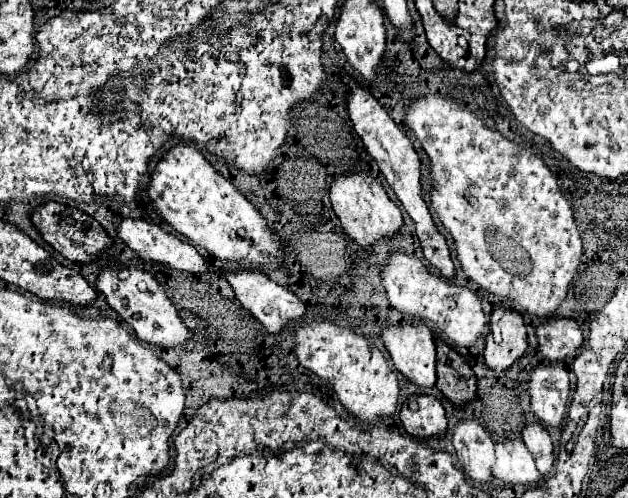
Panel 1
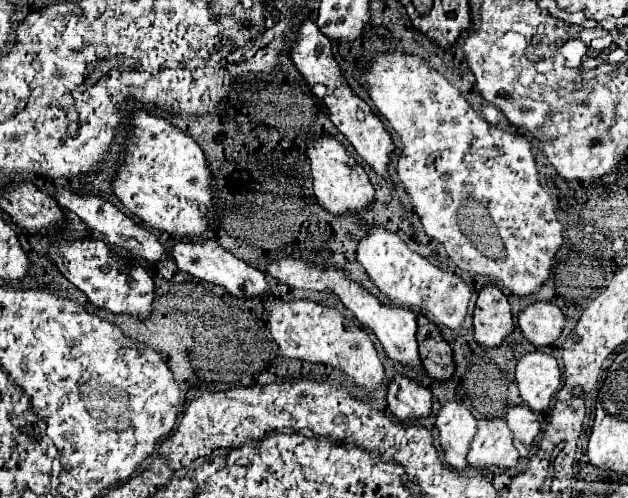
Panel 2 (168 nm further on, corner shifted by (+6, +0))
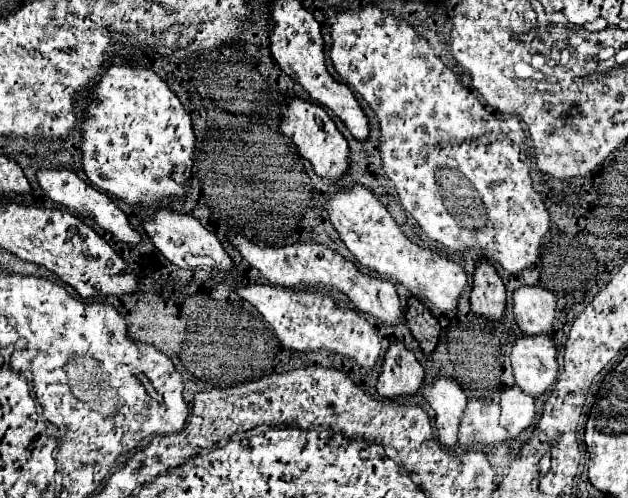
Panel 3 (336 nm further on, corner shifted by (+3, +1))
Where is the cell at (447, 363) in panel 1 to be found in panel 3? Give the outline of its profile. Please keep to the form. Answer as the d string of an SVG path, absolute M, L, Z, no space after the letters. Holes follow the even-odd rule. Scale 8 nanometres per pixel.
M410 298L406 310L406 324L412 330L412 336L418 340L420 350L426 356L432 354L438 346L438 338L442 332L438 320L432 316L430 310L426 310L426 306L418 298Z

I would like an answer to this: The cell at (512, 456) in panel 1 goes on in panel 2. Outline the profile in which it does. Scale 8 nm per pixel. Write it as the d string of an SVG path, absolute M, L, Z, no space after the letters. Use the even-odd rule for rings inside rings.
M479 419L477 433L469 445L467 463L471 467L513 467L519 461L519 453L513 447L513 435L503 419Z

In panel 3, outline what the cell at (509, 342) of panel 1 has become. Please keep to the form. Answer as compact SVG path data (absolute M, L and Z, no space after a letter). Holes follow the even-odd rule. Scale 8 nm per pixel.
M480 260L476 264L470 306L474 314L488 320L500 320L506 312L506 288L494 266L486 260Z

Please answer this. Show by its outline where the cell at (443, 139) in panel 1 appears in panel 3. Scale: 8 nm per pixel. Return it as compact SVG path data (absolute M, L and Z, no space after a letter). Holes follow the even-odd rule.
M372 6L338 12L330 8L326 10L326 18L332 28L332 64L344 82L362 94L376 112L380 120L384 172L394 182L400 202L416 218L428 238L460 252L478 250L488 262L498 262L510 274L534 266L540 260L542 238L550 232L550 212L546 210L542 196L532 188L530 164L533 155L520 120L516 116L498 120L488 112L476 96L462 88L456 74L444 66L428 42L420 38L410 24L398 22Z

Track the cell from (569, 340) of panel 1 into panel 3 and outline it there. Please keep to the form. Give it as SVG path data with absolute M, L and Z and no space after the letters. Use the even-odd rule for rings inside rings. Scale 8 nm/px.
M520 286L514 292L514 318L524 334L548 332L556 320L556 298L540 286Z

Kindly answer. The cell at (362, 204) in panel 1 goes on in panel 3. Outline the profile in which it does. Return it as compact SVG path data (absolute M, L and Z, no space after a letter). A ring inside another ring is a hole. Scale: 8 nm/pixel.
M290 100L288 108L282 110L282 122L280 128L286 136L290 136L298 148L298 152L314 166L314 172L322 180L340 180L348 174L350 162L348 162L348 142L338 132L332 118L324 112L322 106L306 102L306 100Z

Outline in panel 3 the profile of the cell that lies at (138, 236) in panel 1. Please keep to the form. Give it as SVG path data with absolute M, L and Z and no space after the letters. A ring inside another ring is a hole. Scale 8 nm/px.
M40 170L38 172L38 182L44 188L46 196L52 198L56 204L66 206L68 210L74 210L74 212L78 212L84 218L92 218L100 228L104 228L106 232L114 234L120 242L126 242L130 246L136 246L136 244L142 242L140 232L136 232L132 228L132 224L128 222L128 218L124 216L124 212L104 192L92 188L88 182L80 180L74 172L68 172L68 170Z

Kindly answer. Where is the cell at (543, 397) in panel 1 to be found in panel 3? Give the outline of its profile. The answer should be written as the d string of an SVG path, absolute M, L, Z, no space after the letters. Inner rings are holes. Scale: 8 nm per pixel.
M548 334L520 338L514 344L510 358L516 384L532 398L538 398L550 390L560 374L556 348Z

